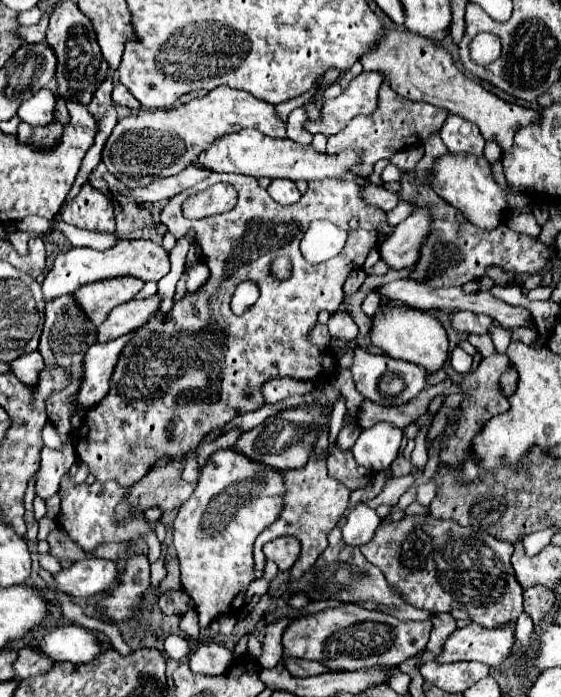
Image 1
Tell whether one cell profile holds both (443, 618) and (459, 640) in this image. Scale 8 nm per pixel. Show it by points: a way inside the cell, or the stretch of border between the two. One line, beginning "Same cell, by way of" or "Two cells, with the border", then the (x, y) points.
Two cells, with the border (433, 656), (438, 656), (439, 654), (441, 654), (441, 650), (443, 650), (443, 644), (447, 642), (447, 638), (449, 638), (449, 636), (458, 627)

